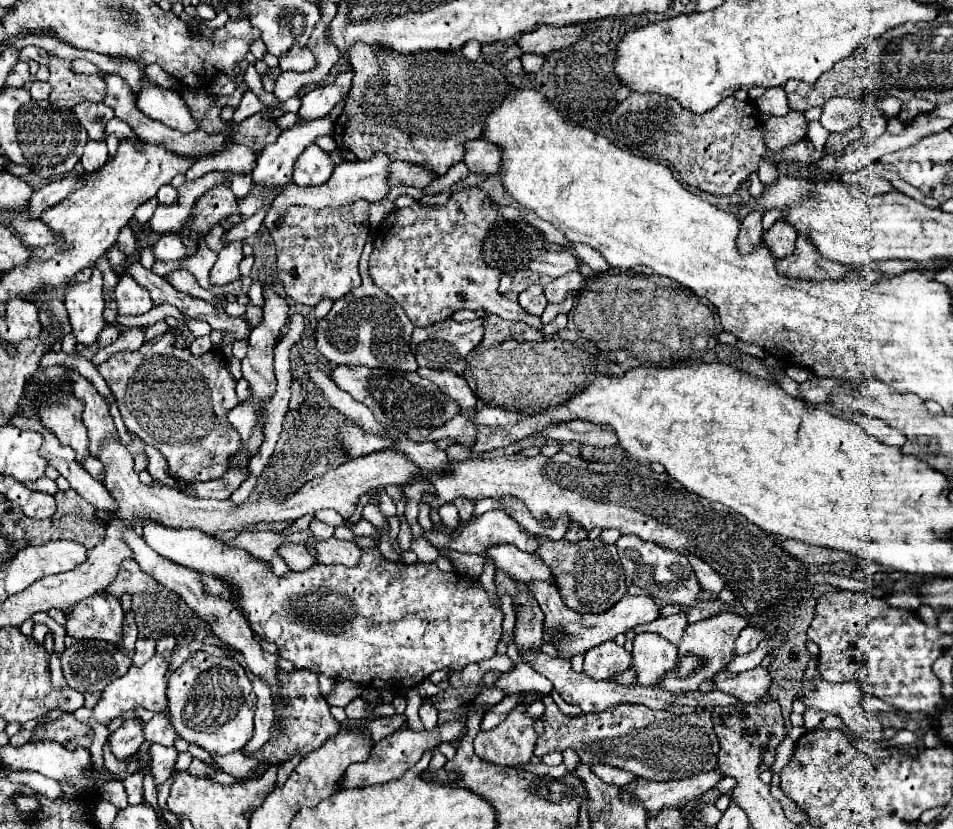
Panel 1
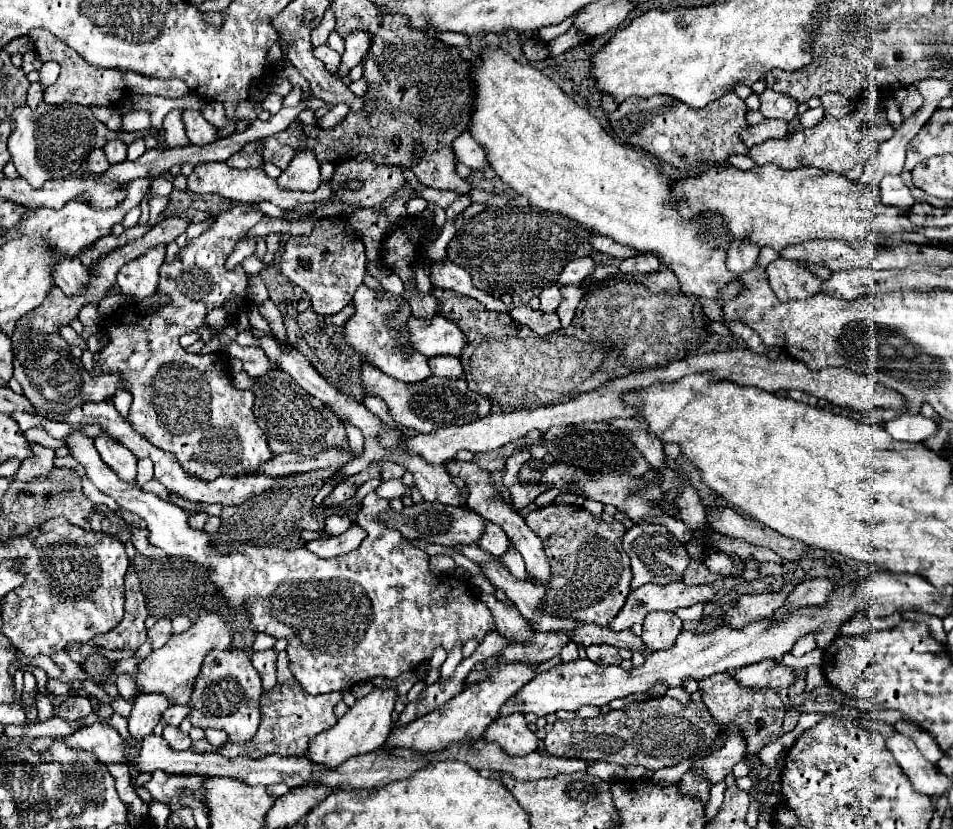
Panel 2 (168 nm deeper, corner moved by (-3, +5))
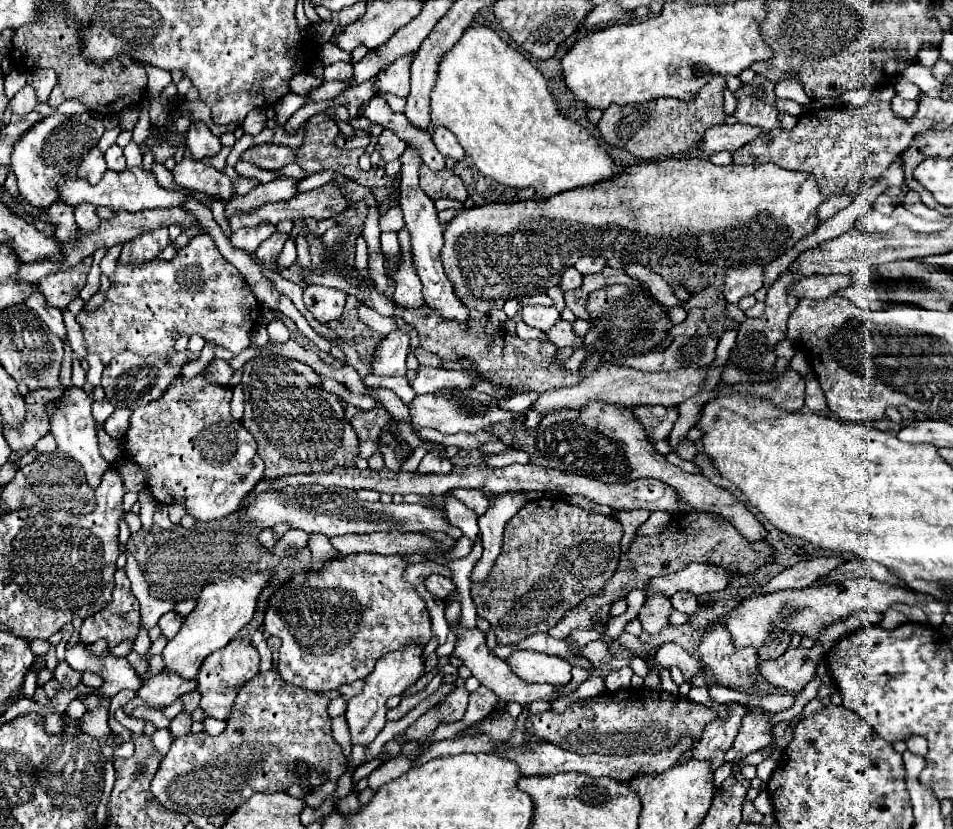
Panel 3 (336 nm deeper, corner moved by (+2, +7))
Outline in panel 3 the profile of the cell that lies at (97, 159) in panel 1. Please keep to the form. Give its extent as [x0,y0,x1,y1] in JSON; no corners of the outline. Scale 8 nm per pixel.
[76,147,106,183]

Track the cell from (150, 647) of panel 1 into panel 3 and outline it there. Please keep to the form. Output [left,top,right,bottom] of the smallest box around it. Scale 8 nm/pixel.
[160,611,184,639]

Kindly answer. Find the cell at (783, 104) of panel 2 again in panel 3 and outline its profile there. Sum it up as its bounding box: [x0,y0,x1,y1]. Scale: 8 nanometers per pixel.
[734,75,780,131]

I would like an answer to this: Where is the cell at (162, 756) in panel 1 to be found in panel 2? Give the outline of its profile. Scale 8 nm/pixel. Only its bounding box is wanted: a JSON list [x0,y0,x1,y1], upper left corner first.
[163,727,191,751]

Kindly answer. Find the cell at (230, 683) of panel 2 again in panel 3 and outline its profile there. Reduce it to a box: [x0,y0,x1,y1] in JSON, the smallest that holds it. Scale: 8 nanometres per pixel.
[198,637,260,721]

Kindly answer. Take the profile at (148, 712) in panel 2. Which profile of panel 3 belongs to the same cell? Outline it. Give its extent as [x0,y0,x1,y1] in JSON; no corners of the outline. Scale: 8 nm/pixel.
[138,671,196,707]

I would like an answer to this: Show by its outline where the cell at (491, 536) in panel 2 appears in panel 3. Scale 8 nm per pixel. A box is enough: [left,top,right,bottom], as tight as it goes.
[444,495,480,541]

